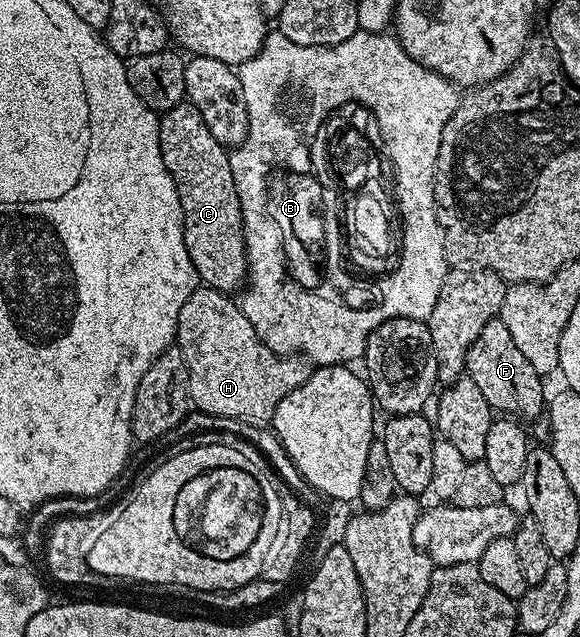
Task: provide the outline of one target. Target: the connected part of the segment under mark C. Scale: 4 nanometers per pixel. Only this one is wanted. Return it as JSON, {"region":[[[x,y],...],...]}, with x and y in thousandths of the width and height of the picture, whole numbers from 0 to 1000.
{"region":[[[321,159],[279,176],[274,190],[274,226],[284,265],[298,278],[298,290],[312,316],[319,391],[326,391],[326,410],[333,410],[333,422],[343,430],[343,444],[386,460],[410,458],[428,436],[429,421],[416,322],[412,305],[402,290],[402,265],[393,232],[383,231],[374,215],[360,209],[360,196],[353,196],[347,177],[340,177],[340,171]]]}

